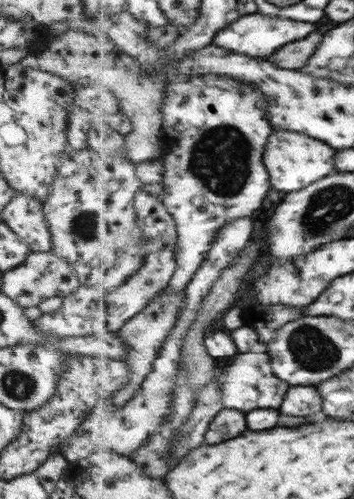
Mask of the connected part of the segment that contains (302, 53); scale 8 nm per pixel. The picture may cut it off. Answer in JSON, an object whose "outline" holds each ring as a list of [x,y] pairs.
{"outline":[[[318,31],[314,33],[314,37],[306,37],[306,41],[298,41],[294,45],[290,45],[290,49],[282,49],[282,53],[278,53],[278,57],[266,57],[270,62],[278,63],[286,69],[298,70],[306,67],[310,63],[310,59],[314,53],[318,52],[322,41],[326,39],[326,33]]]}

